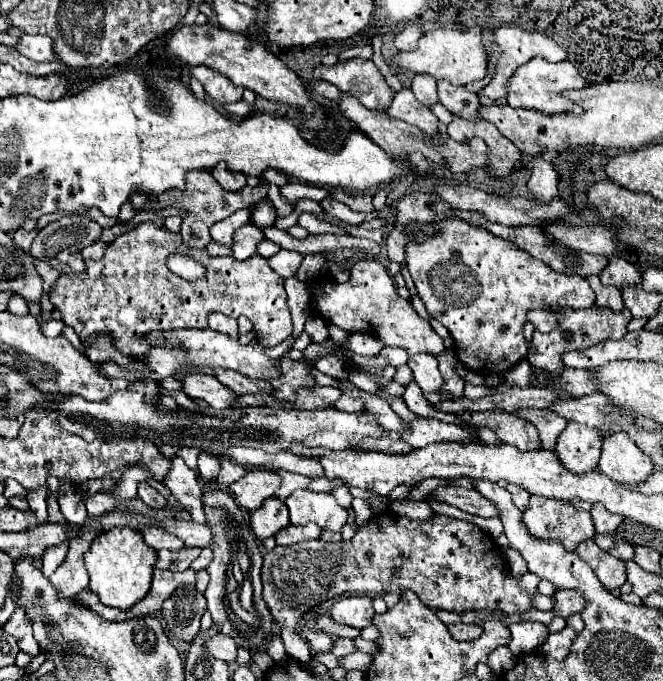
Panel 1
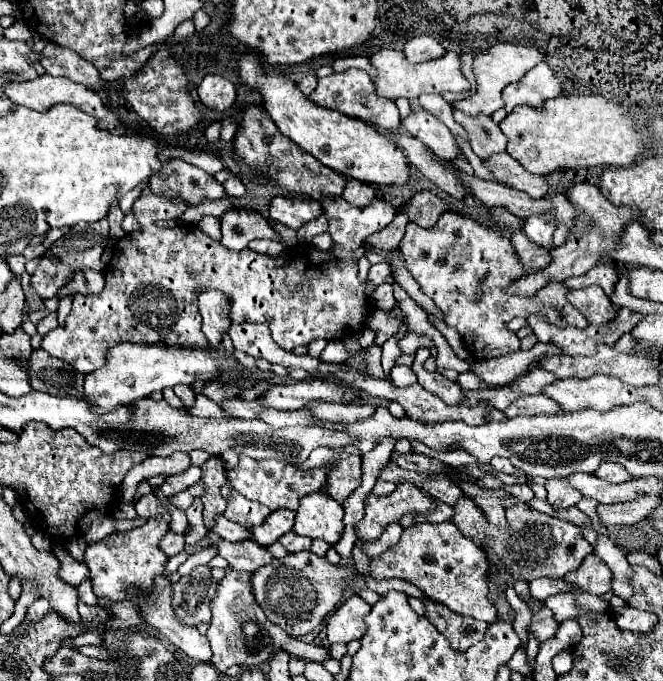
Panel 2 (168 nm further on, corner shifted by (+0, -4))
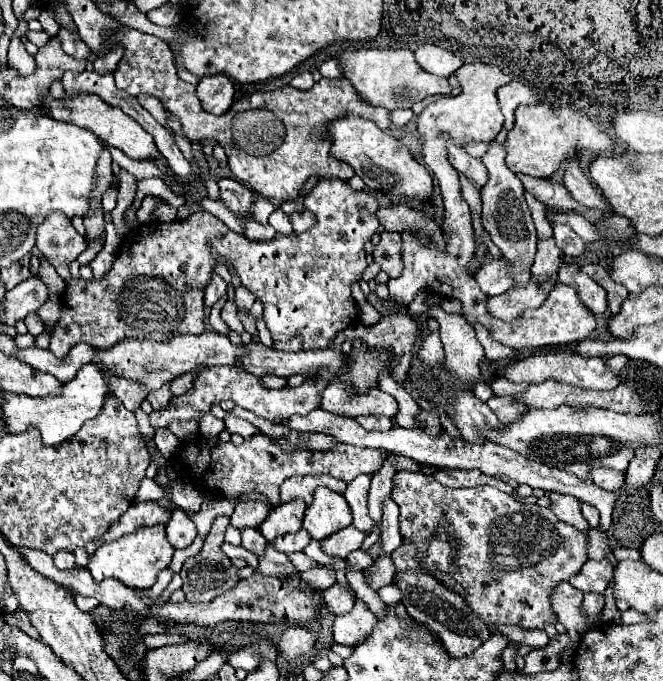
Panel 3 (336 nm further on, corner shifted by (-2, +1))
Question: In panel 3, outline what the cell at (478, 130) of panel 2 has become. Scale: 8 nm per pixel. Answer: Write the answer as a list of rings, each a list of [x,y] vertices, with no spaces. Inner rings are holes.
[[[496,140],[488,142],[488,152],[480,158],[482,164],[488,170],[488,182],[482,188],[482,224],[488,230],[492,242],[500,248],[502,256],[512,260],[512,268],[516,268],[516,272],[512,272],[514,276],[514,284],[526,284],[530,278],[530,266],[536,254],[536,228],[530,216],[530,208],[524,200],[524,186],[520,182],[520,178],[508,170],[506,162],[506,148],[504,144],[498,144]]]

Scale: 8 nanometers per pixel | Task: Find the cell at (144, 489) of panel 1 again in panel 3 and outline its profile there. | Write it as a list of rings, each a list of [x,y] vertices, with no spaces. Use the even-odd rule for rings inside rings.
[[[142,502],[142,504],[132,504],[128,512],[112,524],[108,534],[104,534],[104,542],[112,542],[120,536],[126,536],[140,526],[156,526],[156,524],[168,524],[170,514],[166,508],[162,508],[158,502]]]

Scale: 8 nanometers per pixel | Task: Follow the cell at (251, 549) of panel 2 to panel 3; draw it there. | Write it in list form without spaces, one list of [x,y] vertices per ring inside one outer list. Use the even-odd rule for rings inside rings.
[[[268,542],[266,548],[264,548],[264,554],[258,556],[256,572],[266,574],[266,576],[272,576],[272,574],[274,576],[292,576],[292,572],[296,572],[292,562],[288,560],[288,556],[284,552],[280,552],[280,550],[272,548],[272,546],[274,544]]]

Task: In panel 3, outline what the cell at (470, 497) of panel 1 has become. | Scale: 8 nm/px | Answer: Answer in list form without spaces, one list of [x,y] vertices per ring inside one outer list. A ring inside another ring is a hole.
[[[350,524],[348,528],[344,528],[344,530],[328,536],[326,540],[322,540],[322,548],[328,554],[346,558],[352,550],[356,550],[356,548],[362,546],[364,538],[366,538],[366,532],[360,532],[354,524]]]

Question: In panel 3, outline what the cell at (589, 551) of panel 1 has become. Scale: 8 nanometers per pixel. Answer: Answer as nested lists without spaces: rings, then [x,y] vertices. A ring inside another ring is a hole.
[[[604,558],[604,560],[588,560],[582,570],[572,576],[568,582],[582,590],[582,592],[598,592],[598,594],[604,594],[608,582],[612,580],[612,564]]]

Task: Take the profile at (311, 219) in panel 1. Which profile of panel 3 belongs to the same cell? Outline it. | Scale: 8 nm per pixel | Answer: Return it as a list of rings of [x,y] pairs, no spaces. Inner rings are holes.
[[[277,208],[269,217],[269,224],[276,230],[277,233],[290,235],[293,233],[293,228],[289,216],[280,208]]]

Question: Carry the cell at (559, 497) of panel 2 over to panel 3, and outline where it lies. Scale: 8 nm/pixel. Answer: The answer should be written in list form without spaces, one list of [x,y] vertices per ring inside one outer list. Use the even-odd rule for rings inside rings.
[[[548,492],[546,494],[550,498],[550,508],[552,512],[566,524],[572,524],[578,530],[588,530],[588,522],[584,520],[582,512],[580,512],[580,502],[574,496],[562,494],[562,492]]]

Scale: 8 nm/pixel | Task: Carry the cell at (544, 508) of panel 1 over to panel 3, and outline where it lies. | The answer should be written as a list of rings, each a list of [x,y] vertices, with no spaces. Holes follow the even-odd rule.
[[[398,472],[394,476],[392,500],[400,506],[400,532],[404,540],[414,540],[420,544],[420,550],[426,548],[426,538],[436,532],[438,526],[444,526],[454,540],[458,540],[456,562],[460,566],[458,574],[440,576],[440,580],[456,594],[462,594],[466,604],[484,620],[488,626],[498,624],[516,624],[522,628],[542,628],[544,622],[556,622],[556,616],[550,608],[550,592],[558,582],[568,580],[588,560],[588,536],[578,532],[570,524],[564,524],[554,516],[550,508],[538,504],[522,504],[514,496],[502,494],[492,486],[476,488],[448,488],[436,482],[432,476],[422,472]]]

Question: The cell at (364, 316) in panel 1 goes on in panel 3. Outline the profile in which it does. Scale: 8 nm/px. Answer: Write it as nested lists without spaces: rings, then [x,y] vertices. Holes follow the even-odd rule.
[[[322,178],[318,180],[318,184],[308,192],[308,196],[304,198],[304,206],[306,210],[314,212],[316,218],[318,218],[318,224],[314,228],[310,228],[308,232],[304,234],[290,234],[290,236],[276,236],[274,242],[250,242],[246,236],[236,236],[236,232],[232,232],[230,228],[224,228],[224,222],[216,220],[216,216],[204,212],[204,210],[198,210],[196,214],[192,214],[188,220],[176,220],[176,222],[170,222],[170,224],[162,224],[162,222],[148,222],[146,226],[136,226],[132,228],[124,238],[122,238],[122,244],[120,244],[120,254],[118,258],[114,260],[112,264],[112,272],[108,272],[100,282],[94,282],[94,280],[74,280],[69,272],[70,263],[77,259],[77,257],[86,250],[87,242],[86,239],[81,236],[73,227],[71,220],[63,214],[50,214],[48,218],[44,219],[44,222],[38,226],[38,232],[36,232],[36,248],[47,258],[50,264],[55,268],[58,275],[66,283],[67,292],[65,296],[61,296],[60,299],[62,304],[62,316],[60,316],[60,322],[54,326],[52,330],[52,338],[50,338],[50,346],[48,350],[56,356],[56,358],[64,358],[72,346],[80,344],[80,342],[86,342],[90,344],[92,348],[96,350],[108,350],[112,346],[116,346],[118,342],[122,342],[124,338],[138,338],[138,340],[156,340],[156,342],[164,342],[164,340],[170,340],[172,336],[178,336],[178,334],[202,334],[204,332],[204,306],[202,306],[202,296],[204,296],[204,288],[206,288],[206,282],[212,280],[212,274],[214,274],[214,266],[218,264],[218,260],[212,256],[212,250],[218,252],[222,258],[226,258],[234,272],[238,274],[242,286],[260,298],[262,306],[264,306],[264,322],[272,334],[272,340],[278,342],[288,342],[296,336],[300,336],[304,340],[304,350],[316,350],[316,348],[328,348],[330,346],[330,340],[344,328],[348,328],[350,324],[354,324],[358,320],[358,306],[352,298],[352,284],[358,282],[362,278],[362,272],[366,270],[366,252],[364,252],[364,242],[372,238],[372,234],[376,232],[376,228],[380,226],[380,222],[376,220],[376,210],[378,210],[378,200],[374,194],[370,192],[356,192],[352,190],[346,182],[342,180],[334,180],[334,178]]]

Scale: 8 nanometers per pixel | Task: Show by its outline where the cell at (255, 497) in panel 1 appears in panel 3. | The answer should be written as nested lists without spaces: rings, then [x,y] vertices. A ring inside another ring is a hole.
[[[260,500],[238,502],[234,508],[234,514],[230,516],[230,524],[234,528],[256,528],[266,520],[268,512],[270,512],[268,504],[264,504]]]

